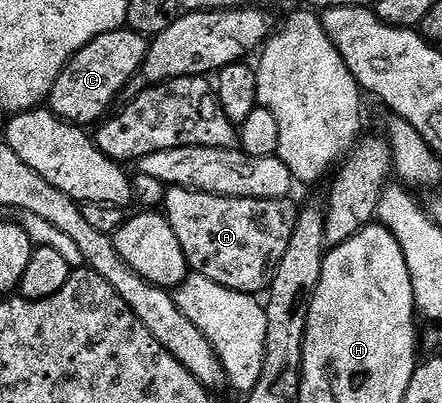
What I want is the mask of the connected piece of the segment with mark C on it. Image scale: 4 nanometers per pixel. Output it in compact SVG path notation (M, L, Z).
M127 27L98 35L68 60L62 75L58 75L54 83L46 102L47 108L69 125L89 127L103 122L109 116L108 108L115 103L116 96L123 94L136 78L148 54L148 47L149 42L145 38Z

